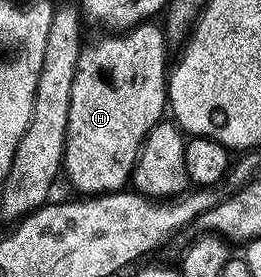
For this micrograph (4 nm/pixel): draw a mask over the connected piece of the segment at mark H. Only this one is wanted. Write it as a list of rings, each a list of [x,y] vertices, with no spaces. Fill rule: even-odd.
[[[148,20],[132,26],[126,32],[116,33],[111,38],[88,41],[79,51],[79,63],[71,89],[67,139],[63,145],[62,173],[67,174],[71,186],[83,196],[114,194],[122,191],[131,181],[135,161],[145,136],[157,123],[164,121],[167,104],[167,75],[169,46],[164,41],[164,27]]]

